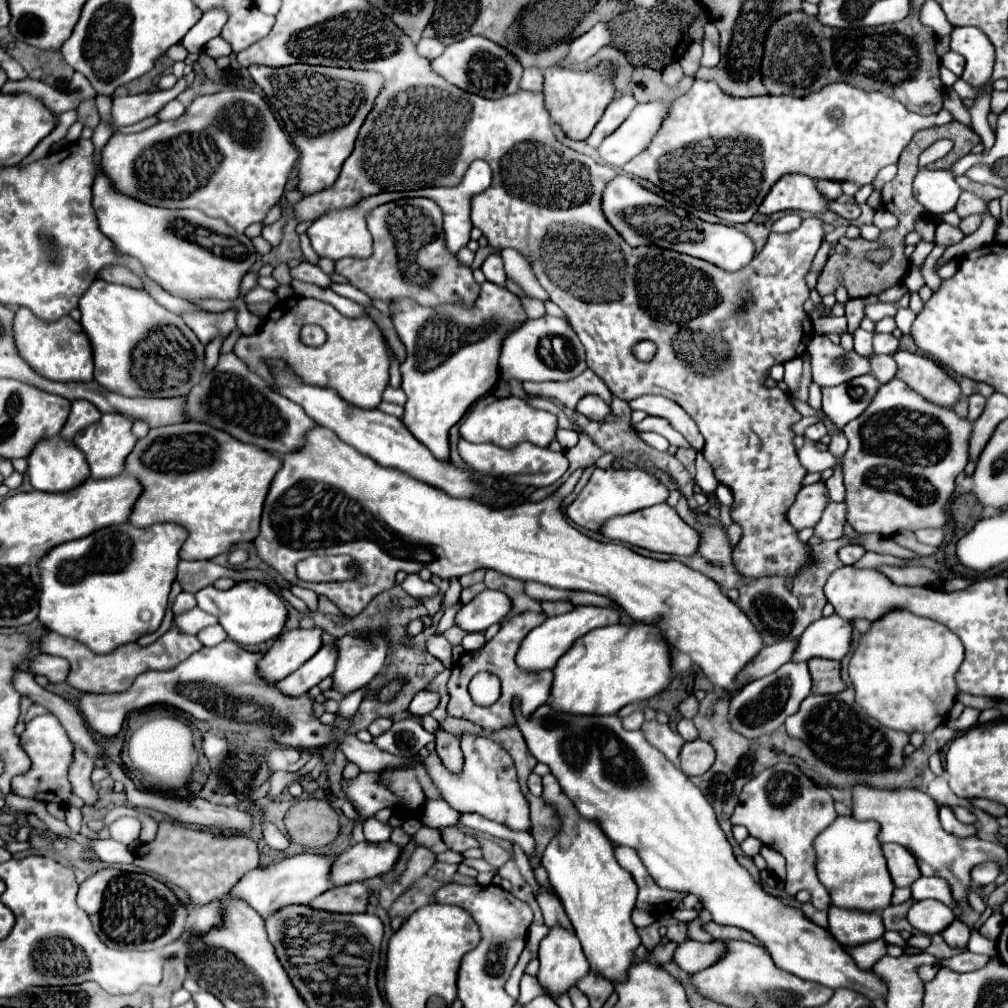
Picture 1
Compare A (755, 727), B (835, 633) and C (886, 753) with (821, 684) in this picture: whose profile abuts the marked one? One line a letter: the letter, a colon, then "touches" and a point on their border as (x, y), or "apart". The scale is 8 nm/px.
A: touches (810, 677)
B: touches (823, 658)
C: touches (830, 693)

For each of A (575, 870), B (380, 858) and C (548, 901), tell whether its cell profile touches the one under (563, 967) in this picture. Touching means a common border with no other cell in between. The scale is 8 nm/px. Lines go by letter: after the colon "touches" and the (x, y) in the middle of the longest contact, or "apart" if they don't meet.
A: touches (582, 947)
B: apart
C: touches (560, 925)

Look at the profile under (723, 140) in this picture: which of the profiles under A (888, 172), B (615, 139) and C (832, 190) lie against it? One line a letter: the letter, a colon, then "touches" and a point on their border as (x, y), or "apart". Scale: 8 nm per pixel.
A: touches (881, 169)
B: touches (652, 138)
C: touches (829, 180)

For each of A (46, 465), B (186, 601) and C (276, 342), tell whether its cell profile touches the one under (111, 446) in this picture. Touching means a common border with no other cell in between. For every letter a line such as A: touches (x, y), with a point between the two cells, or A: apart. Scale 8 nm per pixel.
A: touches (84, 455)
B: apart
C: apart

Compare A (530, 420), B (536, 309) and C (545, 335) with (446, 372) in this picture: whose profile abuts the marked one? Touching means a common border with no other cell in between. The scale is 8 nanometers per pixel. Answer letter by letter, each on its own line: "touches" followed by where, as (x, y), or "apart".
A: touches (476, 400)
B: touches (523, 308)
C: touches (501, 346)

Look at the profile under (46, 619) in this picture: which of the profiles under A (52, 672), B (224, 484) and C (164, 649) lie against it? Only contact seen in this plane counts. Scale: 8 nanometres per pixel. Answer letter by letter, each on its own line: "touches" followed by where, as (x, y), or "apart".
A: apart
B: touches (166, 522)
C: touches (87, 645)

